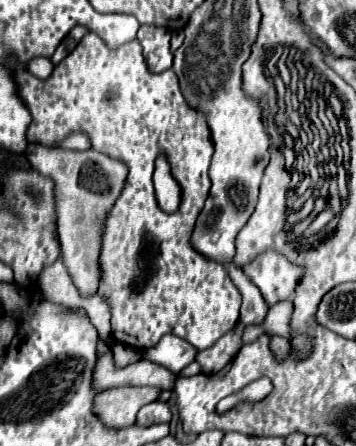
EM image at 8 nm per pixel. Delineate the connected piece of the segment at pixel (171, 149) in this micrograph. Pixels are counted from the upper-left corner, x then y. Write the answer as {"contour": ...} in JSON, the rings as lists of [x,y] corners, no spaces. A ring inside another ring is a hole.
{"contour":[[[90,31],[76,45],[76,49],[54,67],[54,73],[46,81],[36,79],[20,67],[16,67],[16,81],[20,87],[20,97],[32,111],[32,123],[28,127],[30,143],[52,147],[56,141],[68,137],[70,133],[84,131],[90,135],[92,149],[118,157],[128,165],[130,173],[120,199],[108,215],[108,227],[104,227],[100,253],[100,293],[108,299],[112,307],[112,337],[118,343],[140,351],[154,347],[166,333],[178,335],[180,339],[194,345],[198,351],[212,347],[224,333],[236,327],[242,297],[238,287],[230,281],[226,267],[200,255],[190,241],[196,219],[210,191],[208,165],[214,147],[210,141],[206,117],[186,103],[178,87],[176,73],[172,69],[166,69],[162,73],[148,71],[142,57],[142,47],[136,39],[124,43],[118,49],[110,49],[96,33]],[[158,153],[168,155],[172,175],[178,179],[180,187],[184,187],[184,203],[180,205],[180,211],[176,211],[176,215],[160,211],[154,197],[152,173]]]}

